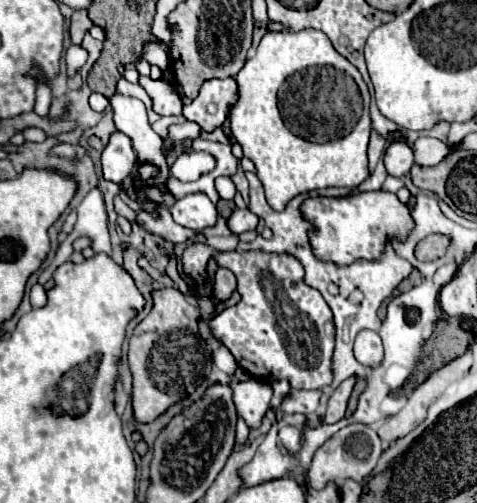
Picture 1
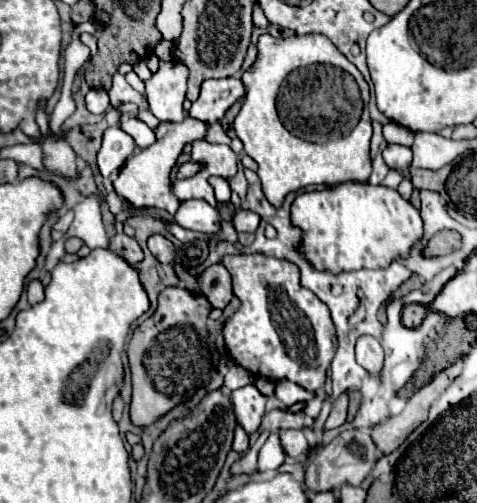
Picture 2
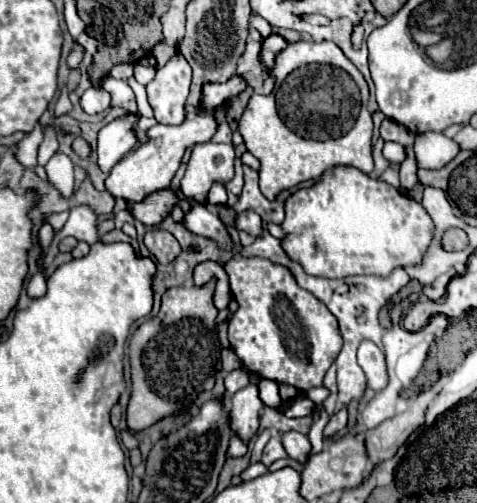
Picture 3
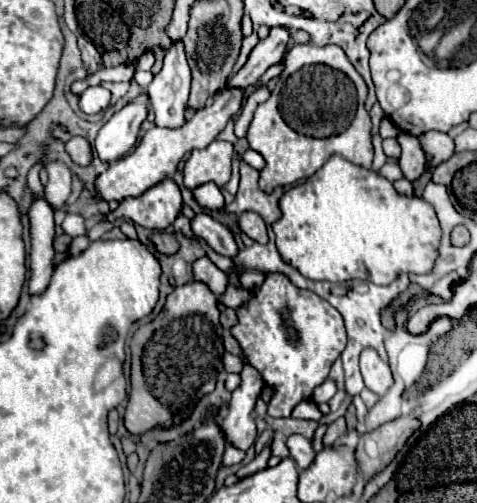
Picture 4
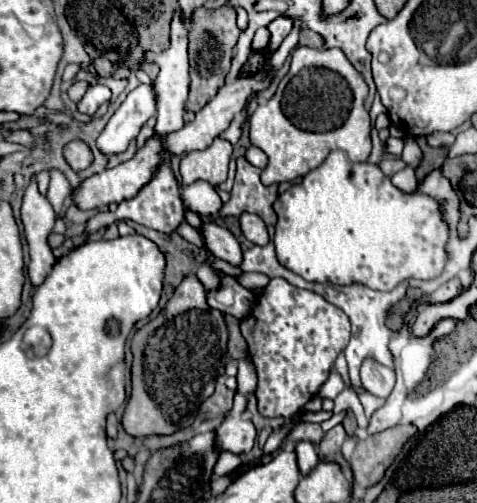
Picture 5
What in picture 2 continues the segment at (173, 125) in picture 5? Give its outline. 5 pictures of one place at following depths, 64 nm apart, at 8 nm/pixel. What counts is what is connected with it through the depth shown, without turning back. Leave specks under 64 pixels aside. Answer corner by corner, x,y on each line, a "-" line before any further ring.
161,62
158,72
146,80
146,96
152,114
160,122
184,120
182,104
186,100
188,68
184,64

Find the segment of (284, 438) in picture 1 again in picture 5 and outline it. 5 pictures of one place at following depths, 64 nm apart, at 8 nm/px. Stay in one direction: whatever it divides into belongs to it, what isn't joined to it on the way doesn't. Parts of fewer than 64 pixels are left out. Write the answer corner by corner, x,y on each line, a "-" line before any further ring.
298,442
296,454
298,454
298,468
300,468
302,476
306,476
318,464
318,452
316,452
314,444
310,444
310,442

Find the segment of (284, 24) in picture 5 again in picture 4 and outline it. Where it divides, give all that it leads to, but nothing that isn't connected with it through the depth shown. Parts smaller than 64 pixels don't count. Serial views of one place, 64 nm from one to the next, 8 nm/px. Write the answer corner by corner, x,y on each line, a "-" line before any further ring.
270,28
270,36
256,44
252,54
248,56
248,62
232,76
228,86
246,88
250,84
256,84
260,76
282,58
288,40
290,40
288,28

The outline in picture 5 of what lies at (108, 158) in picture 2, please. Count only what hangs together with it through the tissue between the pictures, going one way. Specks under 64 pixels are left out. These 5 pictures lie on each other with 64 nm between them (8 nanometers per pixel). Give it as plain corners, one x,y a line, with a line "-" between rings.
140,84
128,92
116,114
106,124
98,138
98,148
104,154
124,152
126,146
138,136
142,124
156,114
156,92
152,84

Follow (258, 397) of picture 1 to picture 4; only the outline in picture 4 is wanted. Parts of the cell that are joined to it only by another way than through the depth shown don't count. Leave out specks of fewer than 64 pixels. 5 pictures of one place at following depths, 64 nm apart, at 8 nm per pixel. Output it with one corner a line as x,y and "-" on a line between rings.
244,362
244,368
240,372
240,386
232,392
228,416
222,422
224,438
230,446
238,450
248,450
256,440
256,424
252,420
254,402
262,392
262,378
248,362

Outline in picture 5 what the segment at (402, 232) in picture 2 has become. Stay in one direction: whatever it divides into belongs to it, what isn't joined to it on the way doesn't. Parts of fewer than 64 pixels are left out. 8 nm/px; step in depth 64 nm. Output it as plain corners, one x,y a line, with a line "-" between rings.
340,150
332,152
324,164
280,194
274,212
278,216
274,234
278,262
308,282
330,282
338,286
364,284
378,292
390,292
396,284
410,278
432,280
440,276
448,262
448,224
444,224
440,202
420,192
408,194
398,190
376,164
354,164

